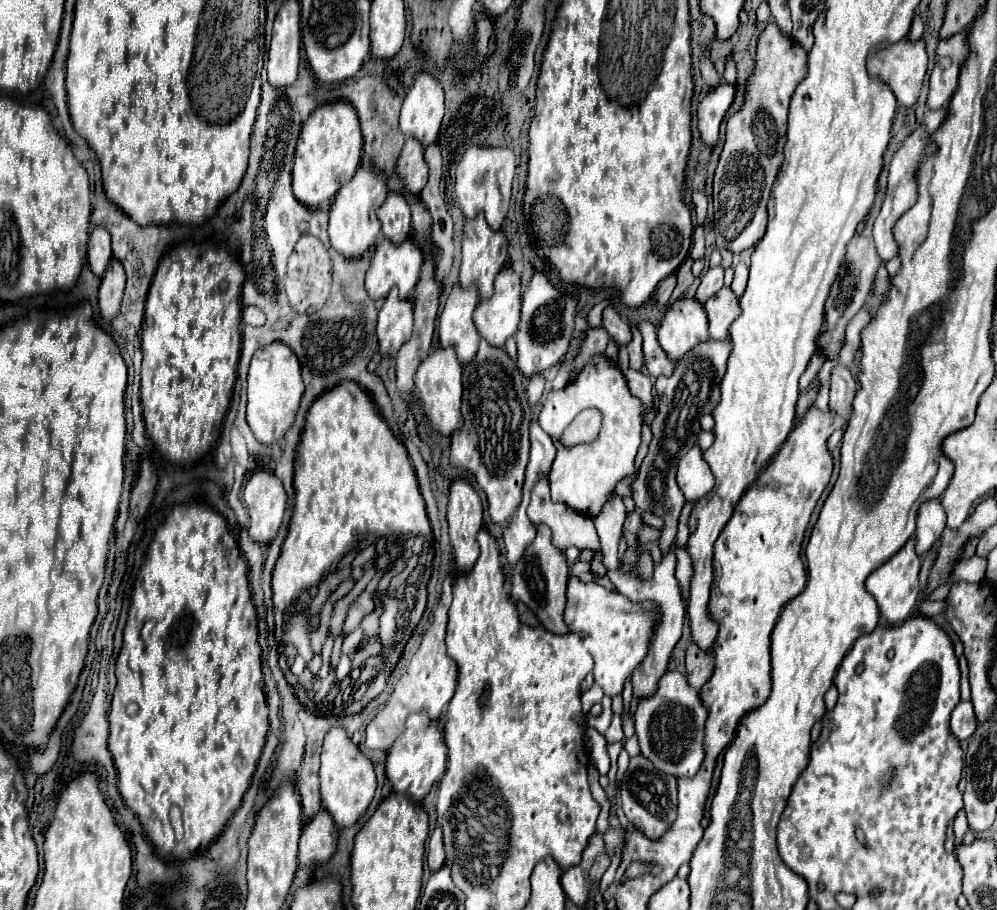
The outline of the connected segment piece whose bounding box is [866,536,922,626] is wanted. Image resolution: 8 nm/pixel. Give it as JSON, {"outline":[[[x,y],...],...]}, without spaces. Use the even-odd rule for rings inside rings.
{"outline":[[[914,536],[908,540],[908,544],[904,544],[904,548],[900,548],[892,558],[888,558],[886,564],[878,566],[868,578],[866,578],[866,590],[876,598],[882,616],[892,624],[898,626],[904,620],[908,620],[912,616],[912,612],[916,610],[916,602],[920,596],[920,588],[918,588],[918,572],[922,566],[920,556],[914,550],[916,540]]]}

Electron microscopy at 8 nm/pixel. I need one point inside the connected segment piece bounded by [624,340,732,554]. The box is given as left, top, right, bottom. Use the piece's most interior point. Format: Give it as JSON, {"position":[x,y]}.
{"position":[691,391]}

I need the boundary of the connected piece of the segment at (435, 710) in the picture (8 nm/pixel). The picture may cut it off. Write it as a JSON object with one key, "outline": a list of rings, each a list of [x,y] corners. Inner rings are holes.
{"outline":[[[448,574],[444,584],[442,584],[442,598],[440,598],[440,604],[436,606],[434,622],[426,630],[424,638],[422,638],[422,644],[420,644],[418,652],[414,654],[414,658],[408,666],[408,672],[398,680],[398,684],[396,684],[392,696],[388,698],[384,710],[380,710],[366,728],[366,742],[364,742],[366,748],[388,750],[392,746],[392,742],[404,732],[406,718],[414,712],[424,710],[430,720],[440,720],[442,714],[444,714],[446,704],[454,696],[456,682],[458,682],[458,666],[448,656],[446,642],[444,642],[446,624],[448,624],[448,608],[452,604],[452,584],[454,584],[454,574]]]}

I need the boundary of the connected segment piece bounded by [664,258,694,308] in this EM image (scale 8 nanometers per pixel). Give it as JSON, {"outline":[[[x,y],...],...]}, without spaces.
{"outline":[[[688,258],[688,260],[682,264],[682,268],[678,270],[678,286],[674,288],[670,300],[666,302],[664,308],[670,308],[676,300],[680,300],[680,298],[684,296],[684,292],[690,288],[690,284],[694,282],[694,276],[692,276],[692,272],[690,272],[690,266],[692,266],[692,258]]]}

